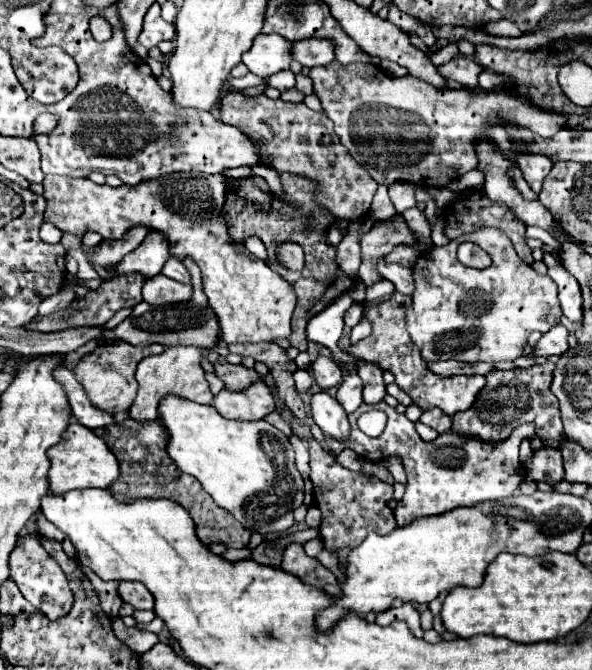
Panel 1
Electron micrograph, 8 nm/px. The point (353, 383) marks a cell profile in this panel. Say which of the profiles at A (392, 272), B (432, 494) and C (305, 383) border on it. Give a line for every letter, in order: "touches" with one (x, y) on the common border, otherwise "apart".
A: apart
B: touches (355, 409)
C: apart

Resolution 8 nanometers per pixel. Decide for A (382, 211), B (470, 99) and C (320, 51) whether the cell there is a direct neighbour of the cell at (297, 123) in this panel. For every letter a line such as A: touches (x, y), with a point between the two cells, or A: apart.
A: touches (372, 199)
B: touches (348, 150)
C: apart

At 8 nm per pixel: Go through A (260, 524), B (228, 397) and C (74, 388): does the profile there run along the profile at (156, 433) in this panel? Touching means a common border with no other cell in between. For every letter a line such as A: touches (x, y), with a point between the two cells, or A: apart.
A: touches (199, 482)
B: apart
C: touches (104, 426)

